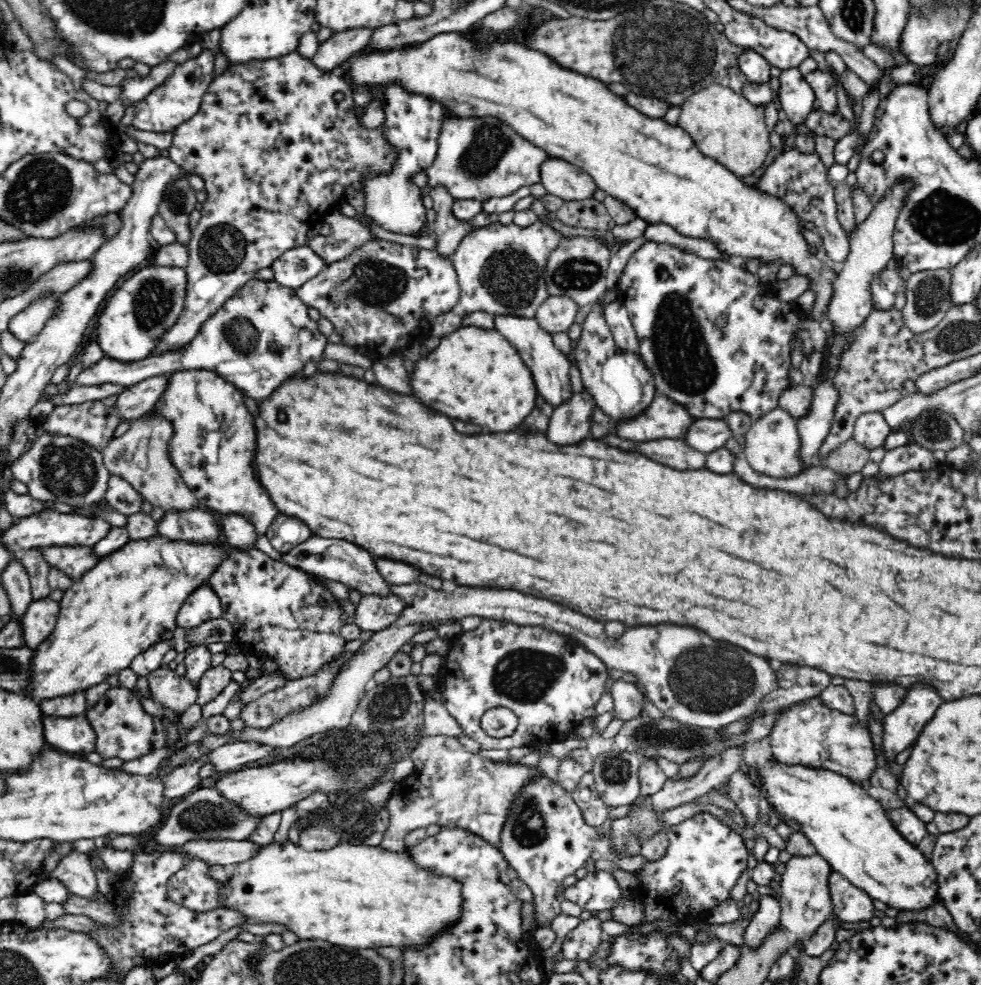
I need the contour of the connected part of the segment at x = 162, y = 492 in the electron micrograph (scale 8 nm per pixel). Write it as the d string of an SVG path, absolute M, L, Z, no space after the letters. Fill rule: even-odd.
M146 413L130 423L123 435L114 437L100 451L104 465L110 475L120 476L127 480L146 500L166 511L185 511L198 507L200 502L186 486L184 479L173 466L168 452L172 438L173 426L162 415Z

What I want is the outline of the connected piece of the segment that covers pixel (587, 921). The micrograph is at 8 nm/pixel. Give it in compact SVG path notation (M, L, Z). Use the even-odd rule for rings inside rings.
M585 914L578 926L572 929L562 942L562 952L565 959L580 960L591 958L594 950L605 936L598 917Z

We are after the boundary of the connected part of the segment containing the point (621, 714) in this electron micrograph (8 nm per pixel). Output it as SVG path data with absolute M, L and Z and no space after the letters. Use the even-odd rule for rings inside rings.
M618 679L612 684L614 699L614 717L621 721L630 721L642 717L644 713L645 693L634 684Z

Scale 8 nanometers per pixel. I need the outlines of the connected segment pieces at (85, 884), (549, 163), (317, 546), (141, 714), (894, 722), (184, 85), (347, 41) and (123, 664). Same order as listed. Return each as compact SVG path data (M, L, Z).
M73 850L66 854L48 876L57 878L69 892L75 895L97 900L100 894L97 890L95 871L86 853Z
M548 157L541 164L540 178L546 193L564 201L588 200L598 189L588 173L564 159Z
M314 535L282 554L281 558L290 566L312 573L317 577L342 582L348 589L354 588L362 595L390 596L392 594L390 583L376 569L376 557L356 543L334 538L321 540Z
M110 688L96 706L85 711L84 716L96 733L96 753L103 759L120 758L123 762L130 762L167 747L165 719L148 714L132 689Z
M916 684L908 690L906 698L883 720L883 750L890 766L894 756L914 744L924 725L943 704L930 684Z
M202 49L194 58L177 65L160 86L136 102L131 124L138 130L165 133L173 132L183 122L190 120L200 108L204 94L214 78L215 55L212 49Z
M360 27L343 30L320 43L311 61L322 71L331 71L339 66L354 52L362 51L370 36L373 34L370 27Z
M160 534L140 540L130 539L122 548L101 557L94 568L87 570L64 591L54 630L42 644L38 644L38 648L33 649L28 697L38 702L86 691L101 684L107 677L129 668L133 658L148 650L149 646L171 640L177 627L179 608L228 557L228 550L220 541L190 543L166 539Z

